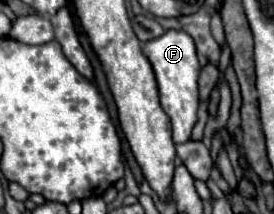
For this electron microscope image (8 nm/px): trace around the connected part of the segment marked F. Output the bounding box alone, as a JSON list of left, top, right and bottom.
[143,29,199,143]

